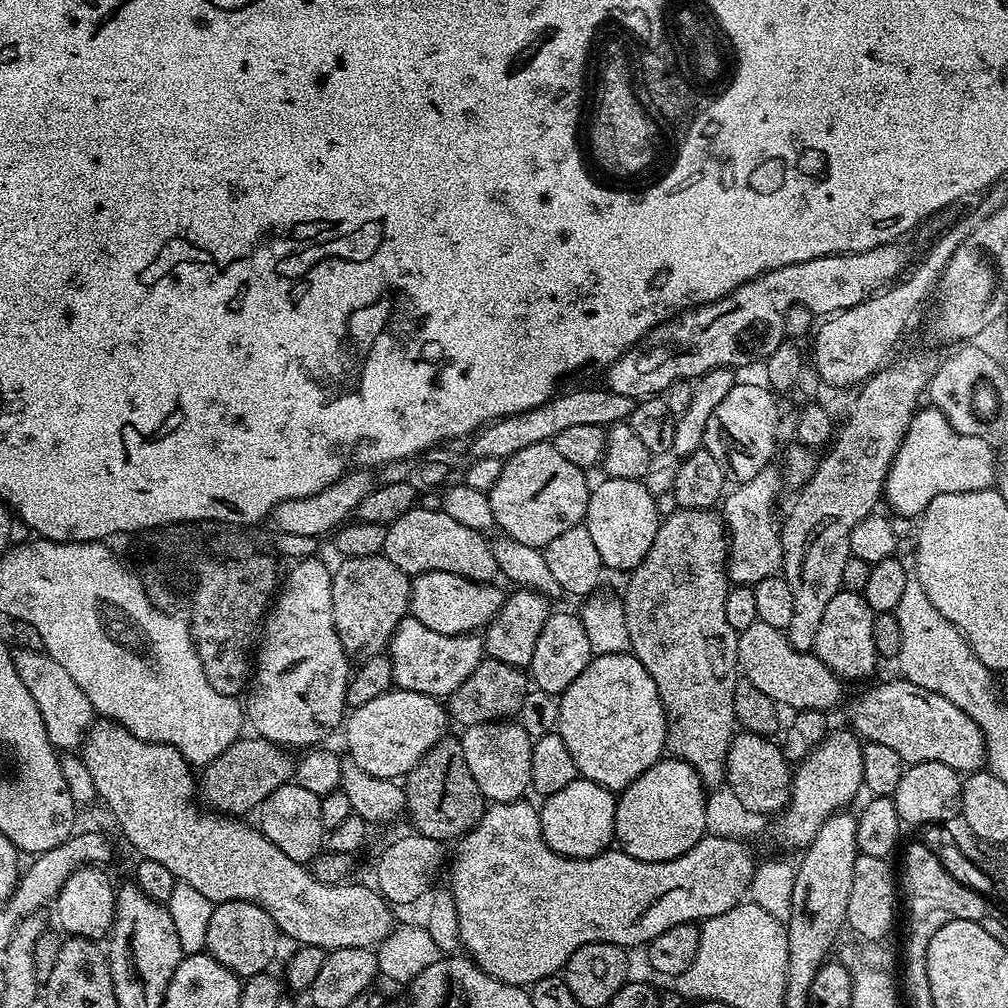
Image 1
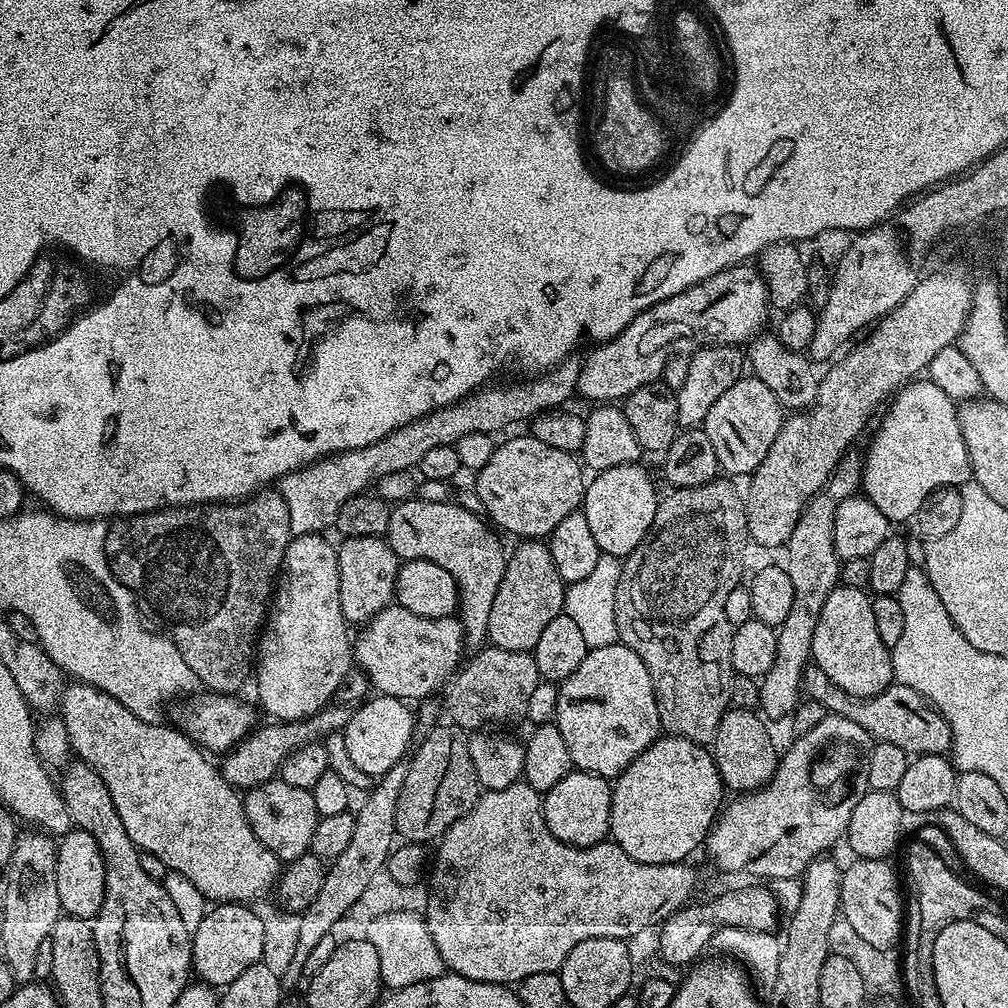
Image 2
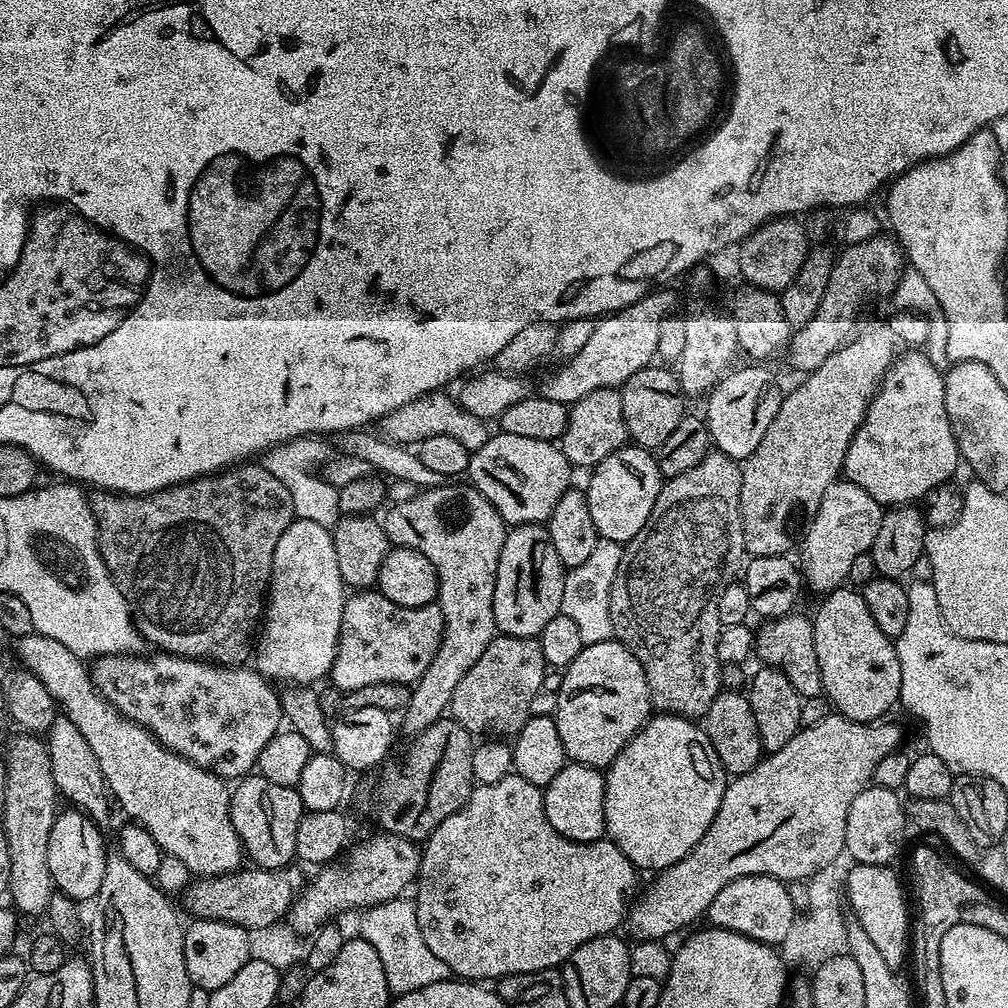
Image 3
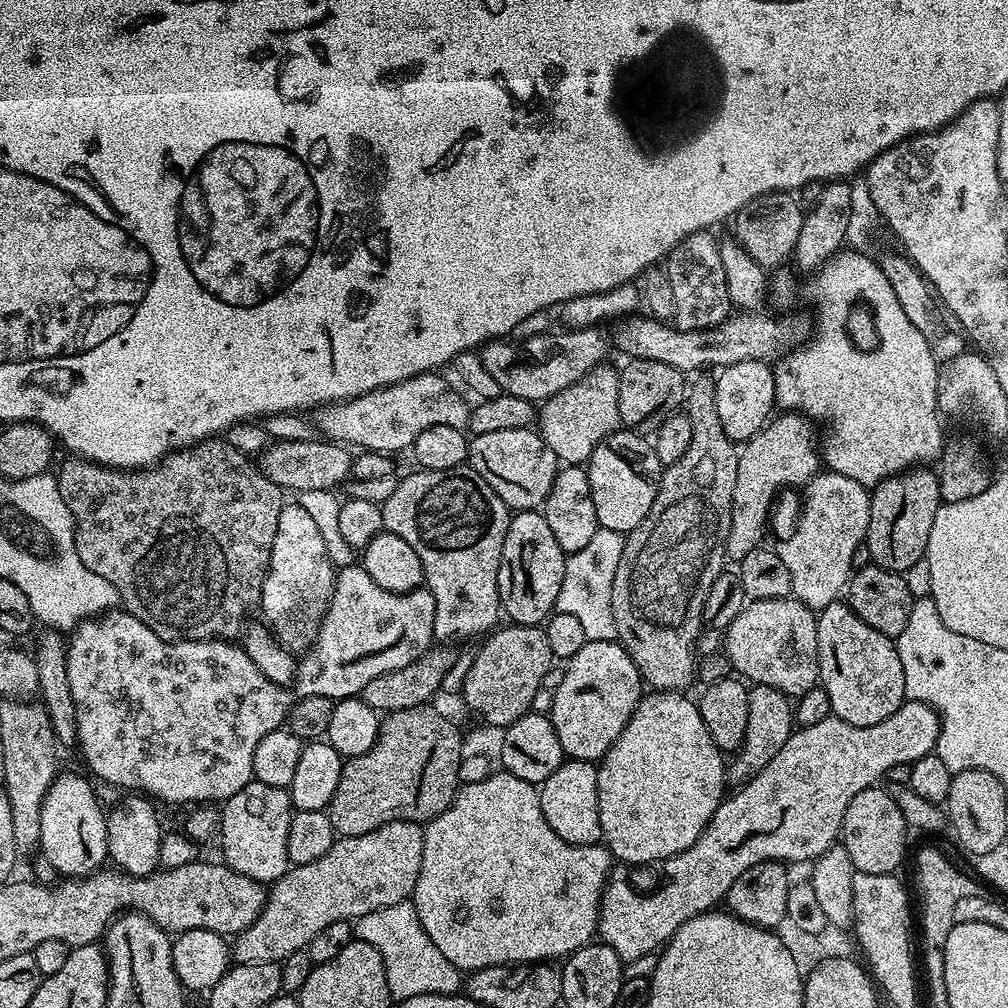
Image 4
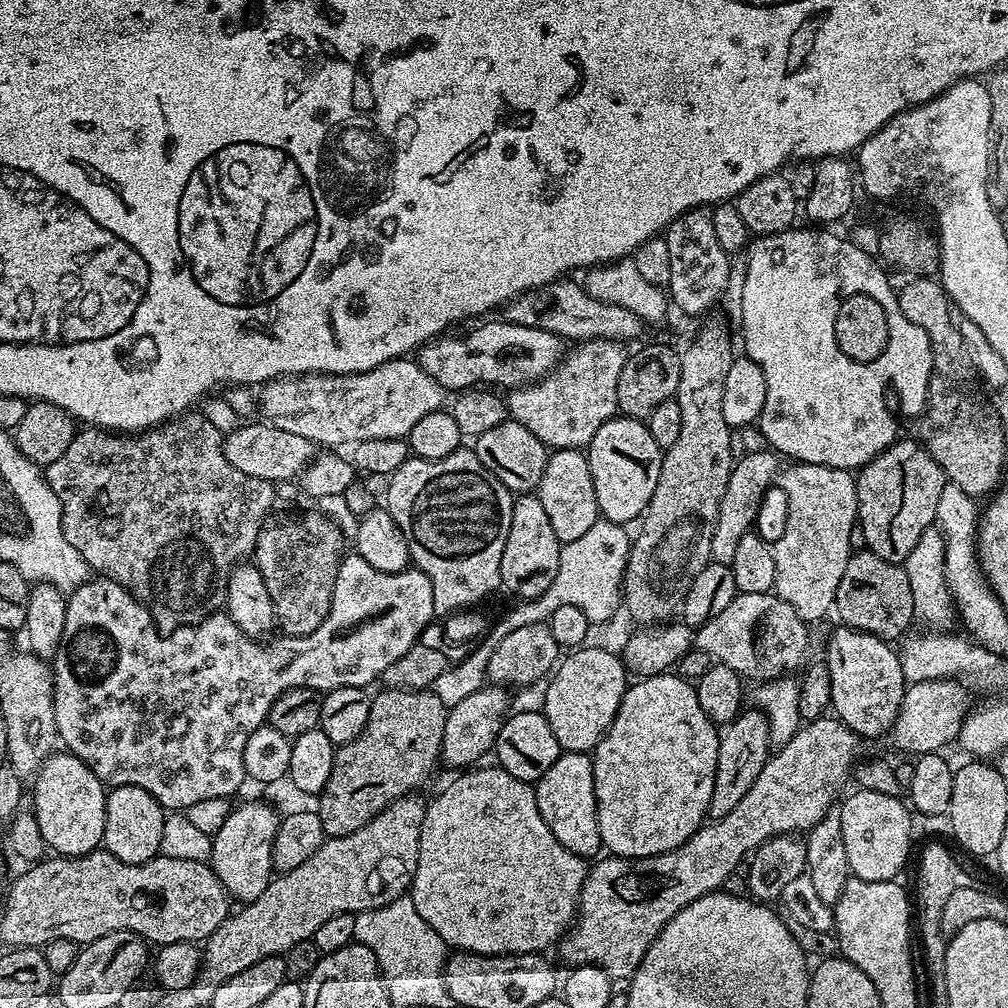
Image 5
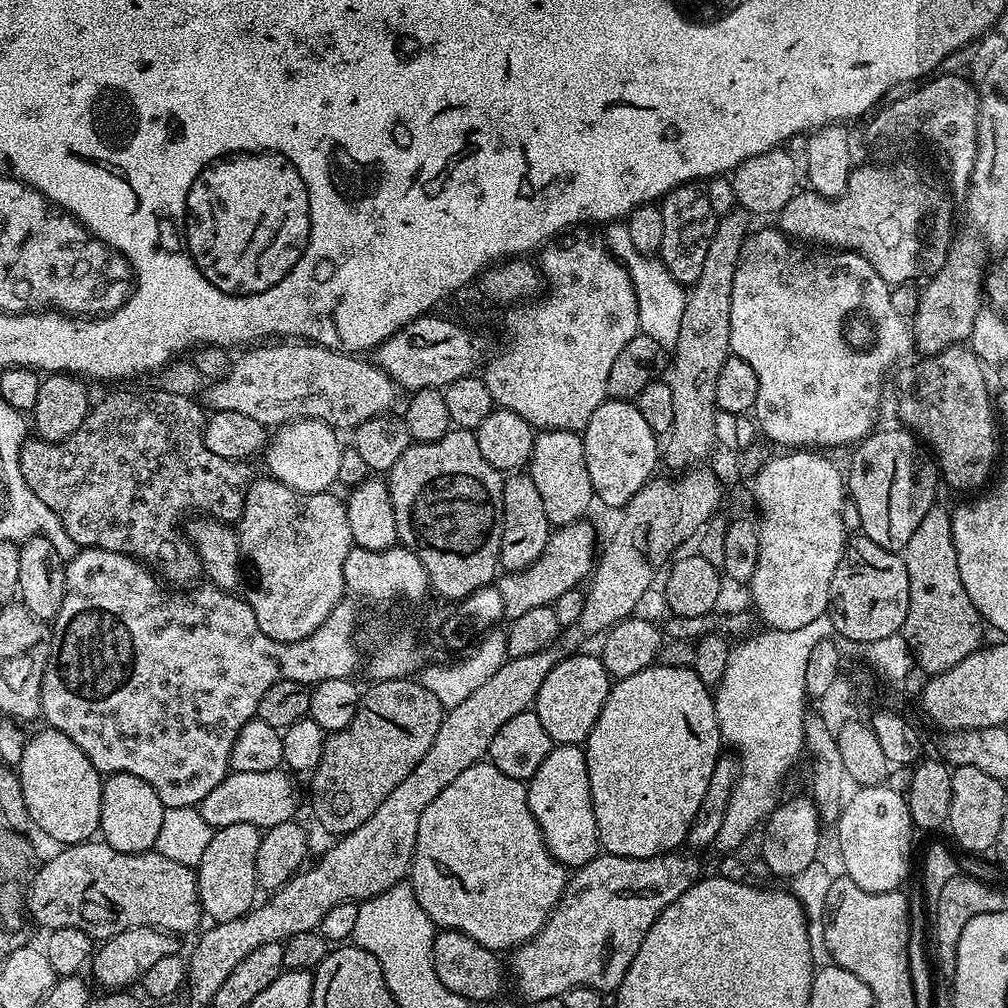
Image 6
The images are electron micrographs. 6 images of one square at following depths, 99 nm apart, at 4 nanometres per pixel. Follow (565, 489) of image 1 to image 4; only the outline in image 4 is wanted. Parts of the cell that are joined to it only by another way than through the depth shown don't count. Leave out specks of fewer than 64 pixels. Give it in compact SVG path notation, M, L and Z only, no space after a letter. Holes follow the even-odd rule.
M519 428L518 430L494 430L494 434L473 435L468 446L467 463L475 472L482 474L486 482L502 498L502 502L510 510L536 510L543 505L550 494L550 486L554 486L554 478L558 471L558 461L554 450L546 446L539 431L532 428Z

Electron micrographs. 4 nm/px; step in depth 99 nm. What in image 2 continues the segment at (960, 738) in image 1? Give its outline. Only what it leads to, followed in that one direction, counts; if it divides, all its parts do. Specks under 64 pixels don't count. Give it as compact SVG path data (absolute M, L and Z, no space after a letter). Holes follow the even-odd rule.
M809 662L804 665L802 688L806 693L807 699L814 702L822 702L825 713L841 716L842 718L850 718L850 722L858 722L858 726L862 726L862 730L870 733L873 741L890 742L893 746L902 746L902 750L906 750L913 757L943 756L952 747L952 731L946 722L946 718L942 718L939 710L928 703L926 698L922 698L922 694L910 690L910 686L902 686L893 682L888 685L886 690L882 690L882 694L872 696L869 700L860 700L857 696L846 694L846 690L838 690L838 686L834 686L834 682L830 682L829 676L817 664Z

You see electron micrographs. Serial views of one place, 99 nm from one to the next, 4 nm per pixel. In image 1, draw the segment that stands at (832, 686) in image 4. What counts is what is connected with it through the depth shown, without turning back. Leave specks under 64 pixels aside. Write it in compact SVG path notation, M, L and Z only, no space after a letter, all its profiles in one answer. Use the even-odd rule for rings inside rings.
M841 591L830 598L826 610L822 614L822 623L818 625L818 638L814 645L814 653L821 662L844 682L849 680L864 680L876 668L878 657L874 646L874 613L872 607L865 602L859 592Z

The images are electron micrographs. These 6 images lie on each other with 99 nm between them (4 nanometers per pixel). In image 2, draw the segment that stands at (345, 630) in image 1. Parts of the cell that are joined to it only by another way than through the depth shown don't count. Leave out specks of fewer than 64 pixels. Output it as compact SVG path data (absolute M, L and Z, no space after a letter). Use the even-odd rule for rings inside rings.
M350 536L341 539L336 548L336 556L338 601L341 602L342 614L349 625L363 626L393 603L396 594L396 575L402 561L394 554L394 550L390 550L387 539L379 536L370 538Z

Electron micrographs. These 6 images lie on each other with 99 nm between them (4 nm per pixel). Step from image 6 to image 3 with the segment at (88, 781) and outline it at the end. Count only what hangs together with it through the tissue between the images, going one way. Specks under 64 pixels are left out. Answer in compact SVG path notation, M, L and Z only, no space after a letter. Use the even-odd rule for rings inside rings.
M79 810L57 811L56 821L50 830L50 874L52 883L64 895L77 902L95 901L102 886L102 874L106 874L106 862L110 855L104 849L101 825Z

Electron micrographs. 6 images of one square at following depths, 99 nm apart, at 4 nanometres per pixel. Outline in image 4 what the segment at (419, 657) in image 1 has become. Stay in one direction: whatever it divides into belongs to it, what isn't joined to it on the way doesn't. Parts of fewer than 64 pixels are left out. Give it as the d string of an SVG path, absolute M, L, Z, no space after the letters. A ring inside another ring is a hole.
M352 564L349 568L340 568L335 573L335 588L328 610L320 622L316 638L310 650L299 657L296 666L294 689L296 696L321 695L333 702L356 698L361 695L363 687L372 678L390 671L408 666L410 662L431 648L434 644L432 631L434 630L434 594L430 594L427 587L415 588L412 592L391 592L382 590L370 574L359 564Z

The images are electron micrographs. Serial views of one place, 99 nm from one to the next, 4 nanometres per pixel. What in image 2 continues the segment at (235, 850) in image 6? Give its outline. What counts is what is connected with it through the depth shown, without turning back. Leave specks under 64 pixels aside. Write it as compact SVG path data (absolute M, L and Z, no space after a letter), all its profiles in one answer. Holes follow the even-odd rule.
M275 778L256 788L247 789L242 799L250 830L258 834L258 842L262 842L262 846L266 846L266 850L273 852L281 862L296 860L311 849L318 817L309 789L290 786L290 782Z

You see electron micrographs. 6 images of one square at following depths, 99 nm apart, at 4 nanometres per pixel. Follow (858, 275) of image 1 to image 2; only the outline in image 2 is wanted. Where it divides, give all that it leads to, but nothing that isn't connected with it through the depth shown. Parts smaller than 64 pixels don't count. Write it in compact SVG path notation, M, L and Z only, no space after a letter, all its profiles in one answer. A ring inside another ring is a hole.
M751 263L735 264L732 268L722 270L701 284L682 290L682 294L674 294L674 298L666 298L654 306L650 306L642 314L622 330L613 340L606 340L595 345L596 348L587 357L583 357L578 374L577 393L592 402L623 402L634 390L647 384L655 384L661 379L663 368L672 356L691 354L709 346L744 346L756 339L765 331L764 323L768 320L770 299L764 277L759 267Z

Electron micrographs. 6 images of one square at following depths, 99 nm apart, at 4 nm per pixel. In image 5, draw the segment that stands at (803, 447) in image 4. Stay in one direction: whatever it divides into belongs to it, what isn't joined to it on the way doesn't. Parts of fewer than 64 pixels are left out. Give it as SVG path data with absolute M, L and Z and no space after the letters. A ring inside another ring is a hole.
M771 450L763 451L752 452L741 460L739 457L732 465L732 473L726 482L726 494L722 494L722 502L718 506L718 522L714 526L714 538L710 542L712 559L717 564L731 565L734 554L738 551L738 542L742 542L745 534L753 531L752 523L755 522L756 515L764 504L764 495L777 479L777 453Z

